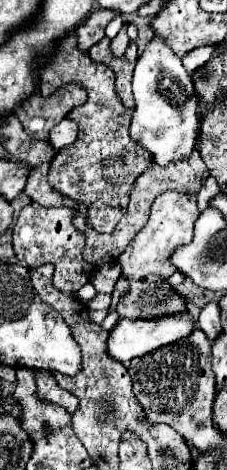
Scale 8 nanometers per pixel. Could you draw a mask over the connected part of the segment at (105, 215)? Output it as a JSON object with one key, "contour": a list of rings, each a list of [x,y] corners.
{"contour":[[[69,33],[57,41],[53,57],[41,69],[41,93],[51,95],[65,83],[81,83],[89,91],[85,105],[75,107],[67,117],[79,123],[79,137],[73,145],[59,149],[51,161],[49,185],[53,191],[87,207],[87,223],[97,233],[111,233],[127,211],[129,193],[135,179],[149,169],[151,159],[145,151],[137,151],[129,139],[129,119],[133,109],[127,109],[115,93],[115,75],[103,65],[95,63],[87,51],[77,47],[77,35]]]}

